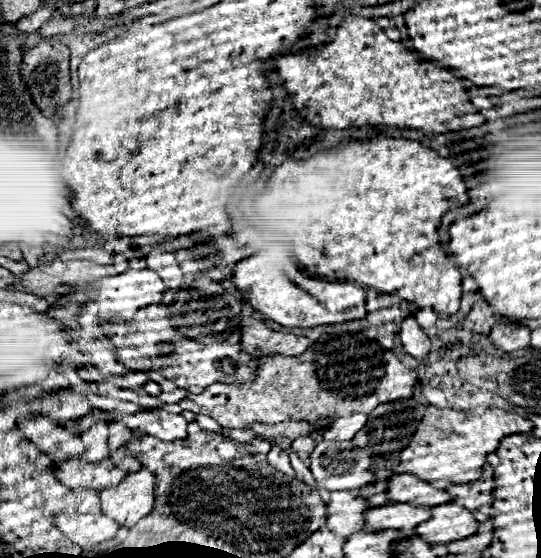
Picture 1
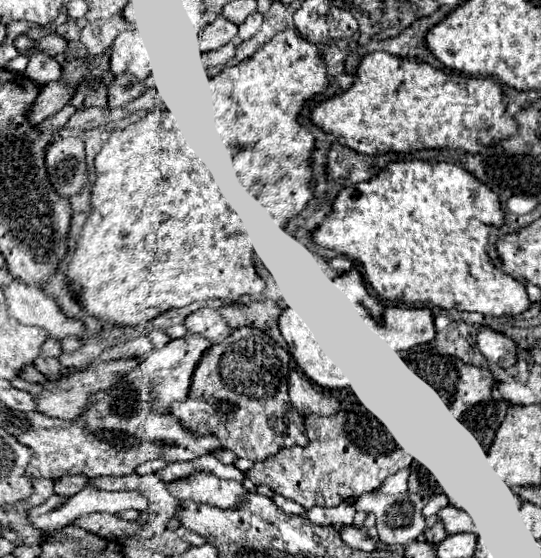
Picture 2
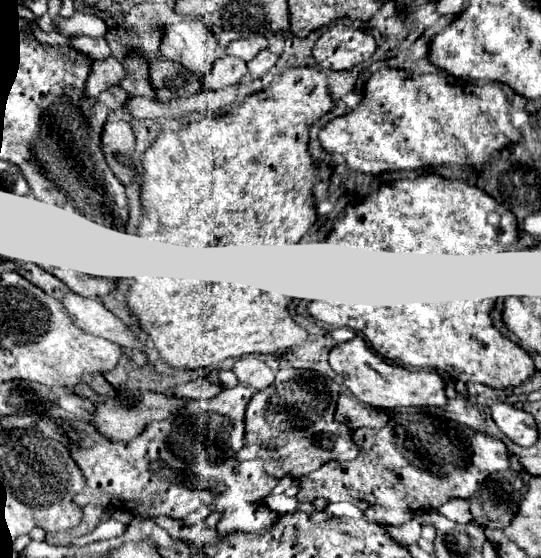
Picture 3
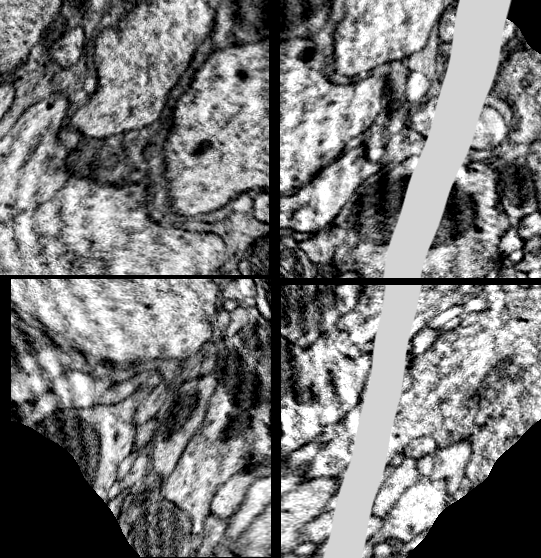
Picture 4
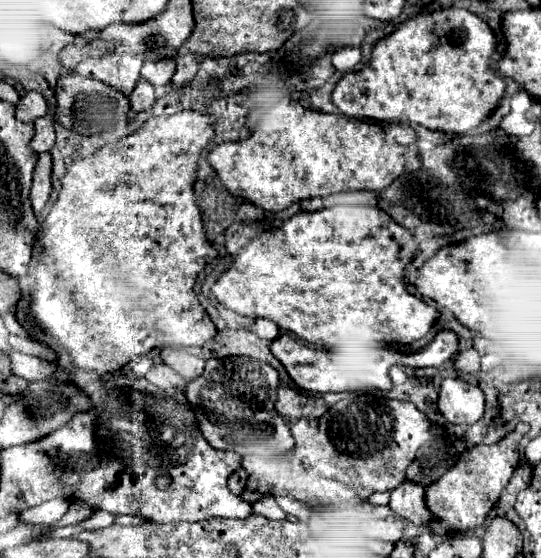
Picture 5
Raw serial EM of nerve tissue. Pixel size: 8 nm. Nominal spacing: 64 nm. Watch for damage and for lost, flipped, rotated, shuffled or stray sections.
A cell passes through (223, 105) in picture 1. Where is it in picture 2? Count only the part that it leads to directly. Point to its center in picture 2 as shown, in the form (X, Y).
(190, 194)

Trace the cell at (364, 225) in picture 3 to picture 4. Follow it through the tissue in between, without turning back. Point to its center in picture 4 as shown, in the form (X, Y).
(253, 121)

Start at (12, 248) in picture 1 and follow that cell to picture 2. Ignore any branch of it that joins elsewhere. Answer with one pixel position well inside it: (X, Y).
(31, 374)

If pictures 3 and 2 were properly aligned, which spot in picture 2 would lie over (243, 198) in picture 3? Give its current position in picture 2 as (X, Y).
(193, 185)

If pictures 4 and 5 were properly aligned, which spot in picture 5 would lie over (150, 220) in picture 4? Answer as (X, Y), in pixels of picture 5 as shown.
(200, 278)

